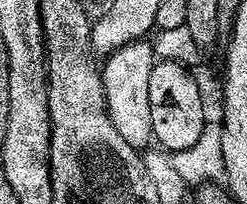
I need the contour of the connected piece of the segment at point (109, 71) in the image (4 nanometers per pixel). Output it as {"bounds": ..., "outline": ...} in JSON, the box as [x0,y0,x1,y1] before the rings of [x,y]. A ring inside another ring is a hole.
{"bounds":[101,40,155,150],"outline":[[[145,40],[132,42],[106,57],[101,68],[101,83],[105,90],[108,117],[125,140],[138,150],[152,141],[151,106],[148,85],[155,61],[154,47]]]}

